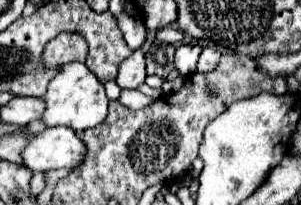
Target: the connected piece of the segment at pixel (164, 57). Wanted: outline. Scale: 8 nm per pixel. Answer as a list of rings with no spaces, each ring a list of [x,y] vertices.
[[[154,43],[154,47],[146,47],[146,71],[148,75],[158,75],[162,79],[166,79],[166,75],[174,69],[174,45],[166,45],[166,43]]]

